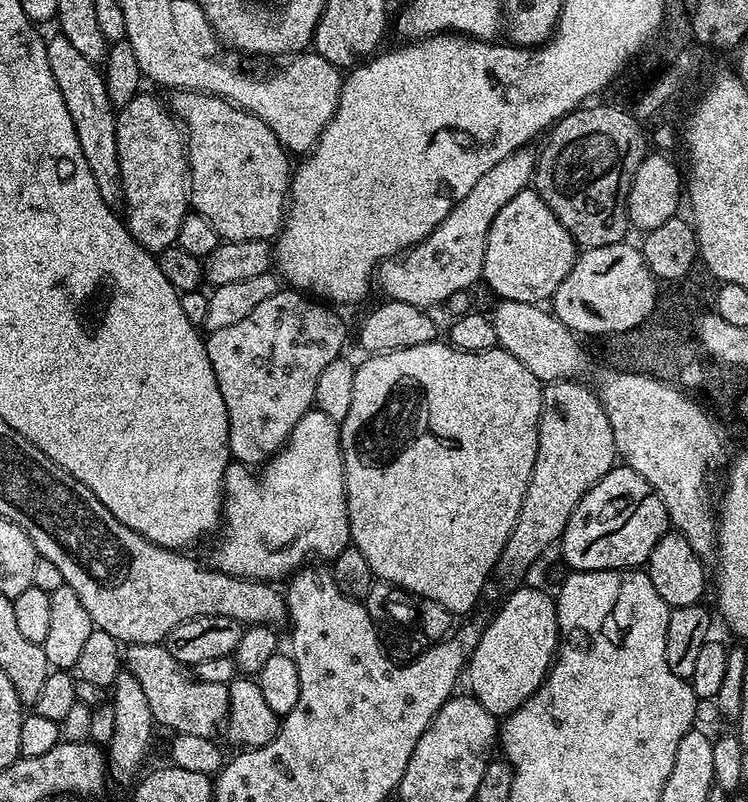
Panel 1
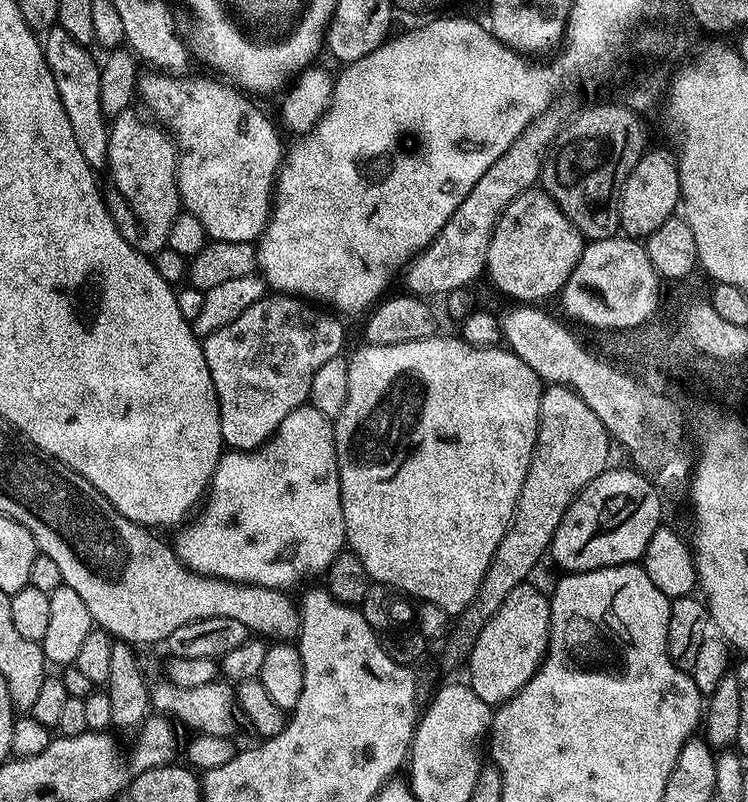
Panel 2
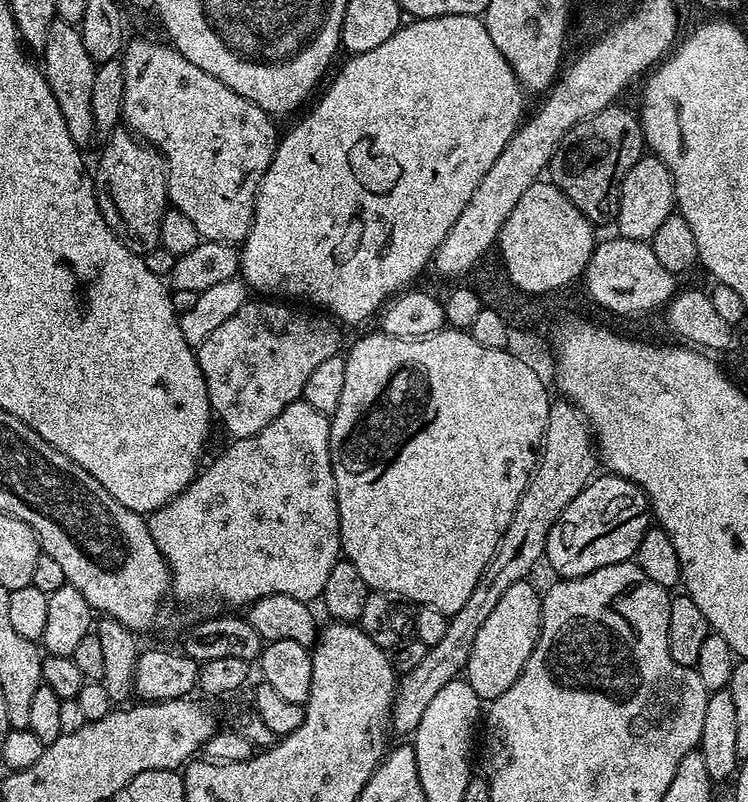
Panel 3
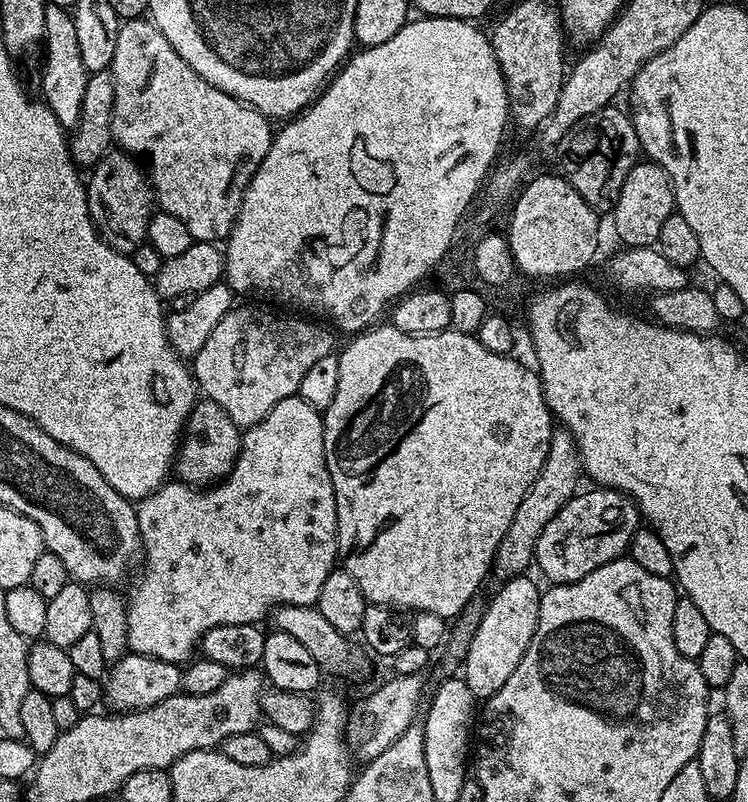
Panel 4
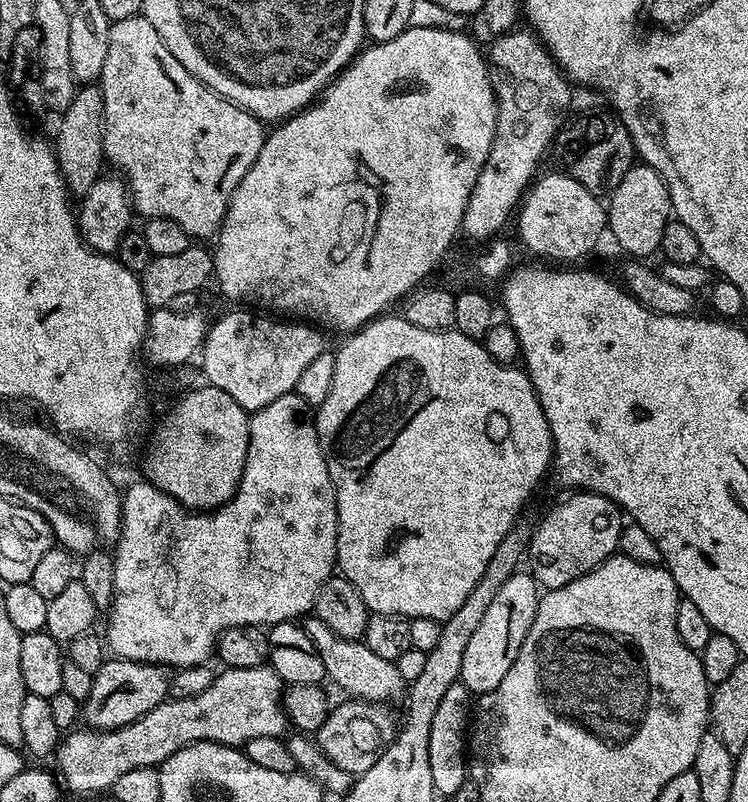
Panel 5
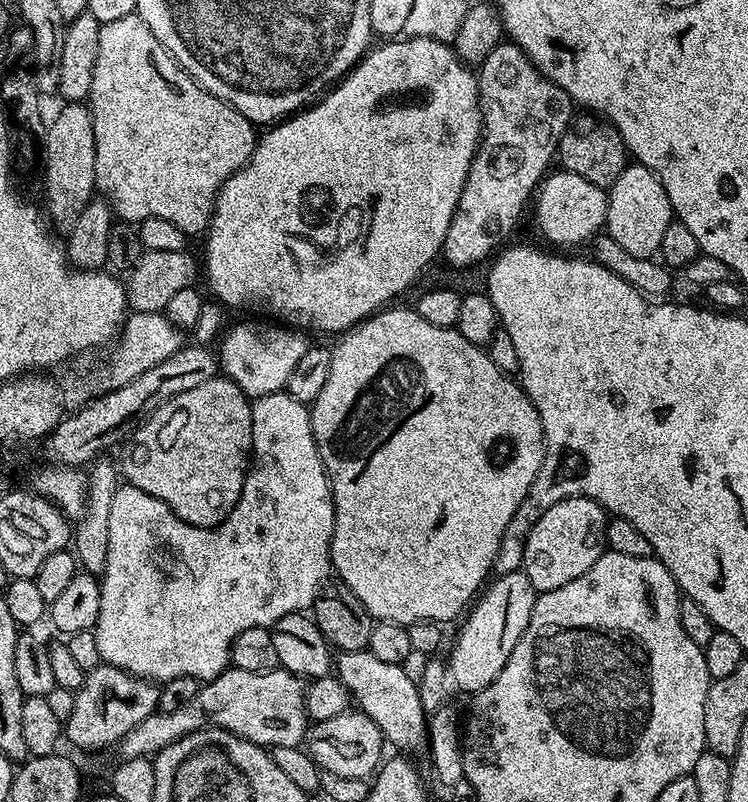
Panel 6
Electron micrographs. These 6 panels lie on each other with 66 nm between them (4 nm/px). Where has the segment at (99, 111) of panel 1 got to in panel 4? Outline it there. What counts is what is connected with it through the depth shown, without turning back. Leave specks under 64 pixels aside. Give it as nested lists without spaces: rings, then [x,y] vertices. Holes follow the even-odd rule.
[[[49,3],[46,6],[45,32],[42,39],[44,46],[44,77],[40,88],[44,103],[50,106],[54,118],[66,130],[76,127],[82,114],[82,94],[86,94],[86,82],[89,72],[82,66],[82,54],[78,51],[78,34],[74,31],[74,18],[67,8],[59,8]]]

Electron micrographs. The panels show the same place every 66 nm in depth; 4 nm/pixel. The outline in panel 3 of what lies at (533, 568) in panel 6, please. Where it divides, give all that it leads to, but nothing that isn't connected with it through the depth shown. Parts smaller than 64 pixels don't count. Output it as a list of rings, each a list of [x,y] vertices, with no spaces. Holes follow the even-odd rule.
[[[600,474],[589,480],[588,485],[578,494],[578,498],[574,498],[574,502],[570,502],[570,506],[566,506],[566,510],[562,510],[558,522],[554,522],[554,526],[546,538],[544,560],[557,572],[555,574],[557,577],[570,580],[590,574],[594,570],[602,570],[602,566],[627,564],[635,557],[638,542],[642,542],[642,534],[646,534],[649,527],[648,495],[637,484],[626,478],[615,474]]]

